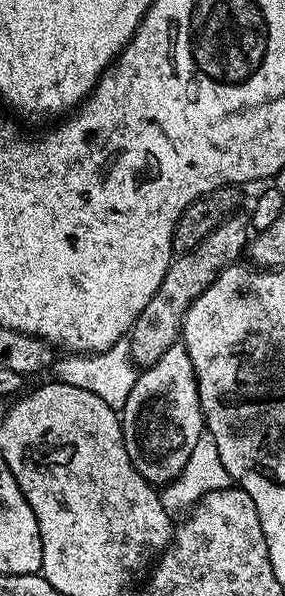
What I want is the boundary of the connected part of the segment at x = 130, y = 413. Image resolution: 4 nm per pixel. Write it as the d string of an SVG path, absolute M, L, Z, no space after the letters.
M184 344L172 345L154 365L146 365L138 372L135 387L131 387L119 416L123 447L127 447L127 455L139 475L154 487L176 481L205 429L197 376Z

